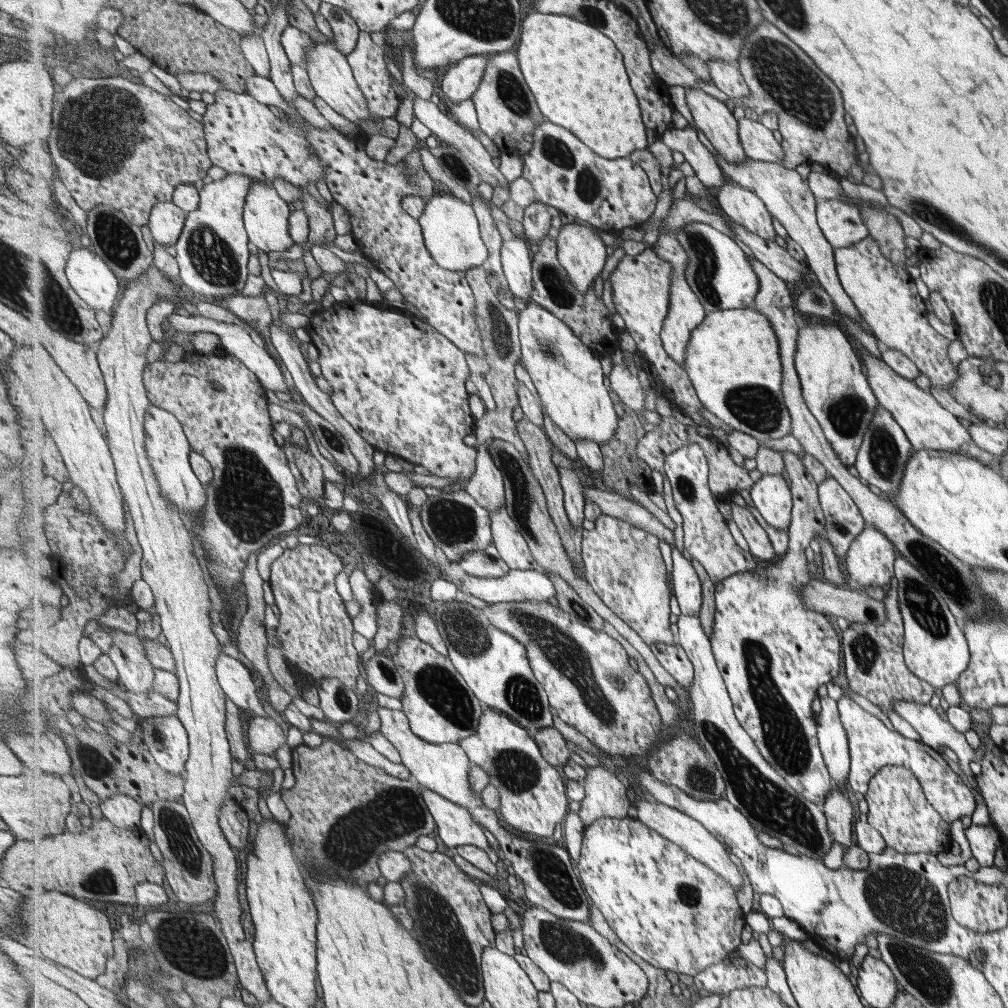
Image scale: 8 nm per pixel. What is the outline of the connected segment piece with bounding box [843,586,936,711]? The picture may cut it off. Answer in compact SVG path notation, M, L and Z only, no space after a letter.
M893 586L886 592L881 604L887 613L883 625L853 622L844 631L843 652L846 656L844 669L849 690L865 697L883 711L892 708L892 700L928 704L936 690L906 667L903 656L904 626L902 615L899 613L897 592Z

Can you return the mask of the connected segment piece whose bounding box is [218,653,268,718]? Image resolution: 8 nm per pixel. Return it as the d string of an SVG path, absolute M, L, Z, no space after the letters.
M222 655L218 658L218 677L226 695L235 704L256 717L268 717L257 694L253 674L243 662Z

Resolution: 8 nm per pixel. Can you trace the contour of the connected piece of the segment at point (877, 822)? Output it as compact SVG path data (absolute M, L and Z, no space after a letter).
M883 766L871 779L865 799L869 806L866 820L879 832L886 847L897 853L947 855L949 824L945 824L926 800L917 777L910 770L902 766Z

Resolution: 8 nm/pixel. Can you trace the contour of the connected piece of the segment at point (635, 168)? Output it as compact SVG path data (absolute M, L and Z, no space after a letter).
M550 121L537 126L537 131L530 140L533 143L532 149L521 156L524 160L523 177L528 178L536 186L538 200L573 216L576 221L615 234L623 228L639 227L653 216L657 208L657 195L650 176L630 156L613 160L599 156L599 153L575 136L574 132Z

